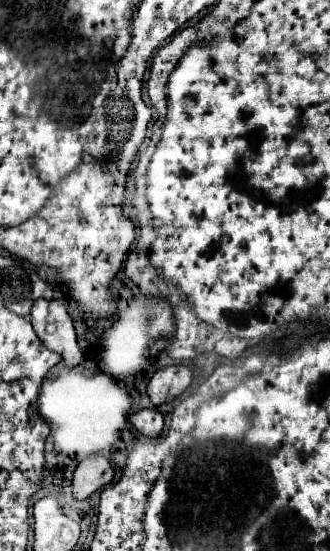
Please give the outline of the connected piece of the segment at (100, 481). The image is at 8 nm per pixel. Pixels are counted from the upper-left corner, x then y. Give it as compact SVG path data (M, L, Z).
M92 455L78 463L72 481L72 495L78 501L88 499L94 491L108 485L114 477L114 469L104 455Z

